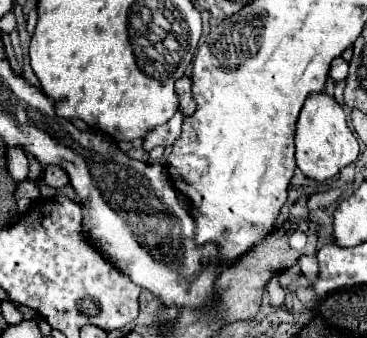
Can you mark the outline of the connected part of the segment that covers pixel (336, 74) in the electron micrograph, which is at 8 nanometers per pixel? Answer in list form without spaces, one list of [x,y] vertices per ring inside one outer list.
[[[336,57],[330,65],[330,77],[334,81],[342,81],[342,79],[346,79],[346,73],[348,73],[348,63],[342,57]]]

